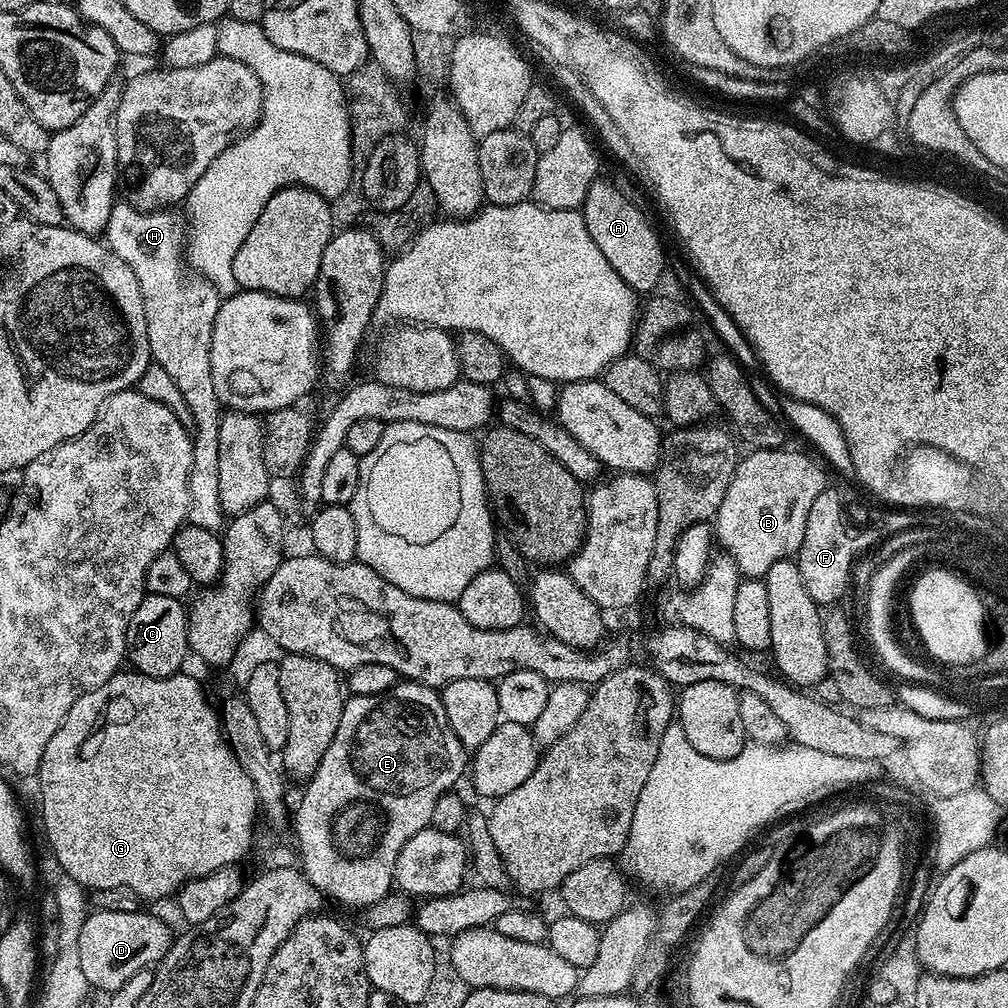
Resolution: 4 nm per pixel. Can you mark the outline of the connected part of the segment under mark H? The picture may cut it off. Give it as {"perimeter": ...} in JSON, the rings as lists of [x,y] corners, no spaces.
{"perimeter":[[[117,202],[112,205],[106,243],[134,270],[144,299],[152,359],[174,378],[186,398],[186,406],[190,406],[190,414],[194,414],[187,523],[219,533],[226,524],[226,513],[218,498],[218,430],[222,405],[218,394],[214,394],[210,338],[222,297],[208,279],[190,267],[186,259],[186,220],[176,210],[144,212],[127,202]]]}

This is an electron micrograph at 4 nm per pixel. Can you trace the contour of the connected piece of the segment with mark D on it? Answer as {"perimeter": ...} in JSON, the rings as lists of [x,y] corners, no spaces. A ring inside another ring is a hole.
{"perimeter":[[[108,909],[89,911],[86,922],[82,922],[82,935],[78,938],[78,955],[82,961],[82,971],[86,974],[86,982],[93,988],[101,988],[104,994],[118,990],[126,978],[138,974],[138,970],[152,968],[159,965],[172,947],[174,932],[168,929],[164,920],[151,916],[145,910],[126,913],[125,911],[113,911]]]}

